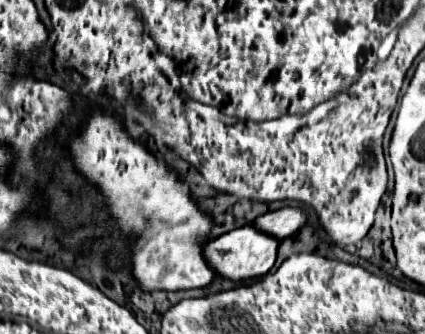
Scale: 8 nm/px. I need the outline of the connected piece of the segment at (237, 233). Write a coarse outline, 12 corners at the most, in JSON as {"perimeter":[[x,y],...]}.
{"perimeter":[[254,224],[204,246],[208,264],[228,280],[264,276],[278,238]]}

